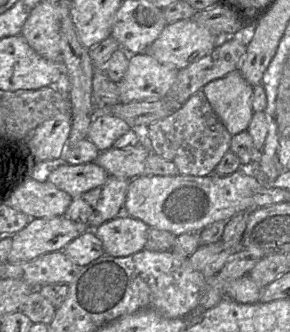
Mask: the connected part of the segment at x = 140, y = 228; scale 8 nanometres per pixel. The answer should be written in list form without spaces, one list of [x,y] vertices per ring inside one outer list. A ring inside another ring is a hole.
[[[125,213],[94,229],[105,254],[125,257],[144,249],[149,226]]]

